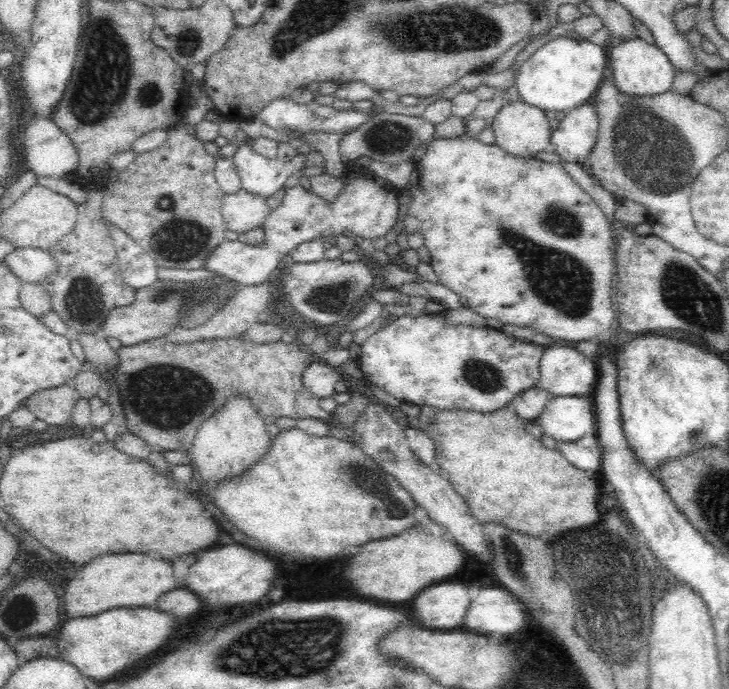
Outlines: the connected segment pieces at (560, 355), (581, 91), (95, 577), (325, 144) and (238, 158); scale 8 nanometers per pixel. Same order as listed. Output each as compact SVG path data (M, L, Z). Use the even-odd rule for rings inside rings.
M550 346L542 354L538 390L558 396L584 396L596 390L598 362L570 346Z
M556 38L530 56L516 78L516 90L524 104L536 106L544 112L570 112L582 104L592 102L596 88L602 82L604 68L608 68L602 46L588 40Z
M142 552L128 554L106 554L88 562L70 584L62 586L62 606L68 616L96 616L98 612L116 606L152 606L168 590L176 590L178 582L174 578L172 566L158 558L150 558Z
M310 132L308 136L302 138L302 140L308 140L312 144L312 148L326 158L324 174L330 176L330 178L334 178L334 180L340 180L342 174L344 174L344 170L346 170L346 166L342 162L342 154L340 154L340 138L344 138L344 134L340 136L338 132L336 134Z
M250 142L236 148L232 158L240 174L242 188L248 192L256 192L264 198L270 198L276 190L280 190L288 176L298 174L302 168L306 168L306 154L298 152L292 162L284 164L280 160L270 160L258 154Z

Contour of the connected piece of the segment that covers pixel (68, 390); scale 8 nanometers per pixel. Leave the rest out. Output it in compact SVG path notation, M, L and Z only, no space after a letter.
M64 384L36 392L28 402L28 410L32 410L32 414L38 420L44 420L48 426L50 424L60 426L66 424L66 420L74 414L78 400L80 394L76 392L76 388L72 384Z

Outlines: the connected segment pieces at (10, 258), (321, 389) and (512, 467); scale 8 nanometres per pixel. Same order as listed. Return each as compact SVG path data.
M18 248L4 258L4 264L24 282L42 284L48 276L58 272L58 262L48 250L42 248Z
M308 364L308 368L302 372L302 382L308 388L310 394L314 394L318 400L332 398L336 394L334 386L342 380L342 372L328 366L328 364Z
M512 404L498 408L490 414L472 412L472 410L440 410L434 406L420 406L420 416L408 416L404 428L418 428L436 446L436 472L450 480L456 492L466 500L470 512L476 516L480 524L484 522L502 522L510 528L538 536L542 532L562 534L566 530L584 528L600 520L600 512L596 510L598 500L594 498L600 488L592 486L594 480L586 478L584 470L578 470L564 458L562 452L546 448L542 442L534 440L526 430L526 420L518 416Z

